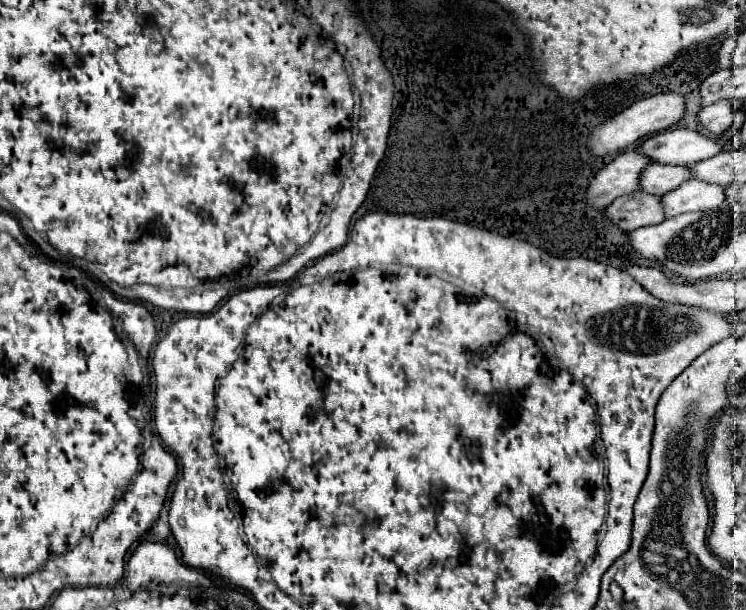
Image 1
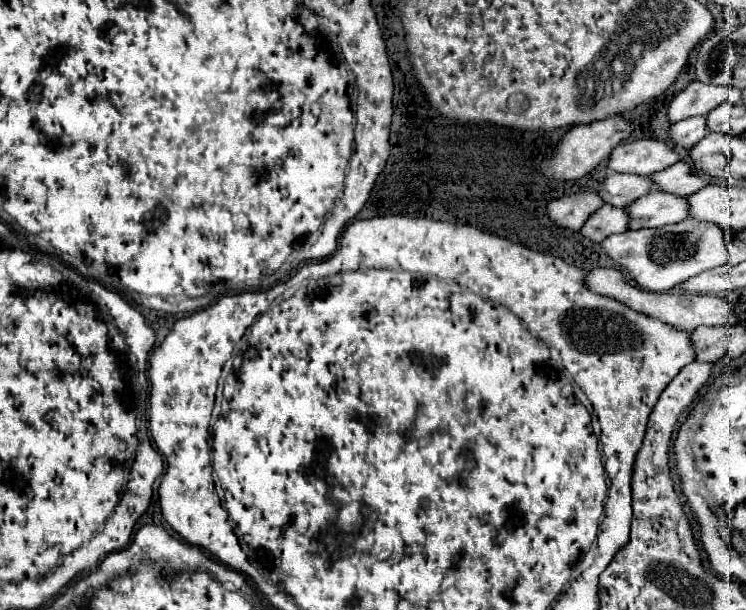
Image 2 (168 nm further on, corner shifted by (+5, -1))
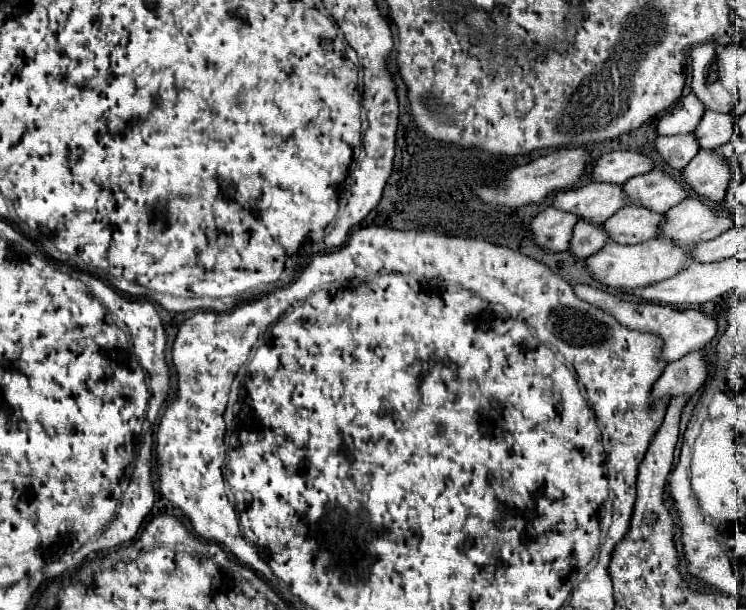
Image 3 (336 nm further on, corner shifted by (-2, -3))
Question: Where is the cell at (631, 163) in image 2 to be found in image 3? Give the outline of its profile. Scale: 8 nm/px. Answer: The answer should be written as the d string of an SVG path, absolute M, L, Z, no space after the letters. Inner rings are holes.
M612 151L602 155L592 167L590 175L602 183L626 183L636 175L644 175L654 169L654 161L636 151Z

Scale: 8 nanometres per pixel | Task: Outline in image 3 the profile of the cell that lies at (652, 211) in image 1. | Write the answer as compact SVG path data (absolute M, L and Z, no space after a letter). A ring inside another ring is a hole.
M584 219L584 221L578 221L574 227L570 251L576 257L588 257L588 255L594 255L596 251L600 251L608 241L610 241L610 237L608 237L606 229L602 229L602 225L590 223Z

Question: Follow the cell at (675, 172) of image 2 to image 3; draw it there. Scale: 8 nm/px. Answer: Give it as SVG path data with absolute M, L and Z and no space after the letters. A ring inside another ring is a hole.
M654 169L646 175L638 175L624 183L626 191L630 191L630 201L650 207L654 211L666 213L670 207L678 205L686 199L686 189L680 181L664 173L662 169Z

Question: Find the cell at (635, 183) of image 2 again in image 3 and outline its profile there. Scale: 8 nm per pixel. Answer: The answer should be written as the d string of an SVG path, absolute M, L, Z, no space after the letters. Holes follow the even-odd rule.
M588 183L570 191L560 191L552 199L554 207L574 211L580 219L590 219L592 223L604 223L626 203L628 195L624 193L622 185L614 183Z

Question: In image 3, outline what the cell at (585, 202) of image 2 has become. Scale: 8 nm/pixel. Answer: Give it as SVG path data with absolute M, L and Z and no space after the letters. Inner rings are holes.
M550 205L532 219L530 229L540 247L546 247L550 251L566 251L570 247L572 229L576 223L578 215Z

